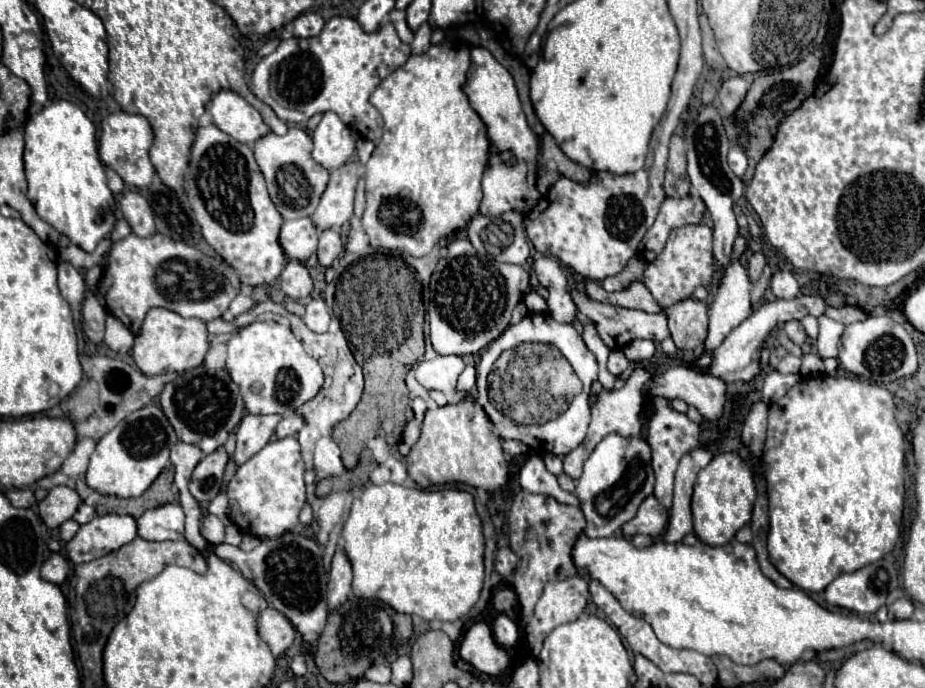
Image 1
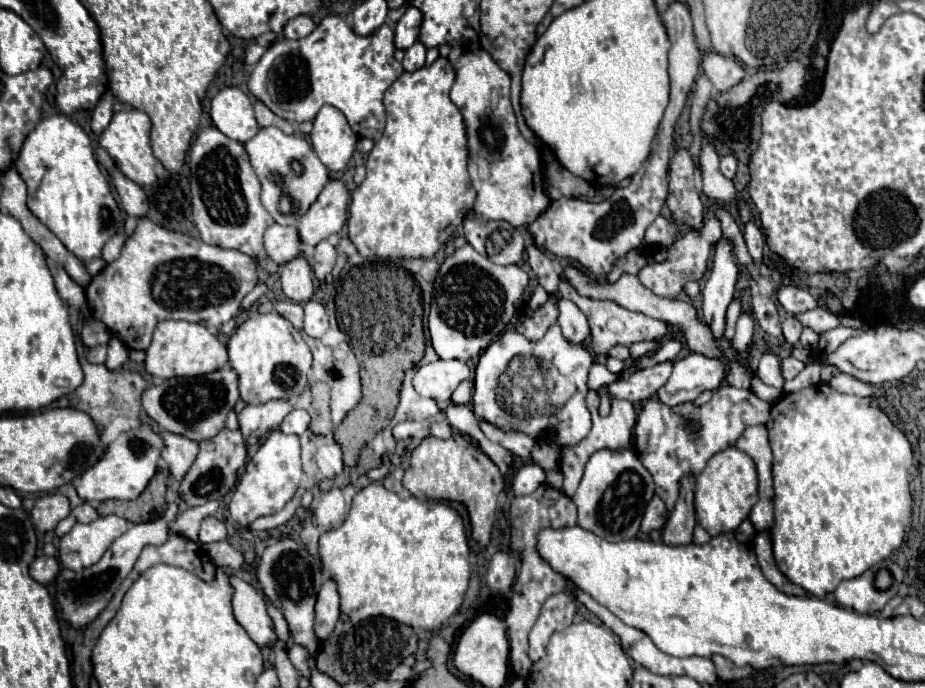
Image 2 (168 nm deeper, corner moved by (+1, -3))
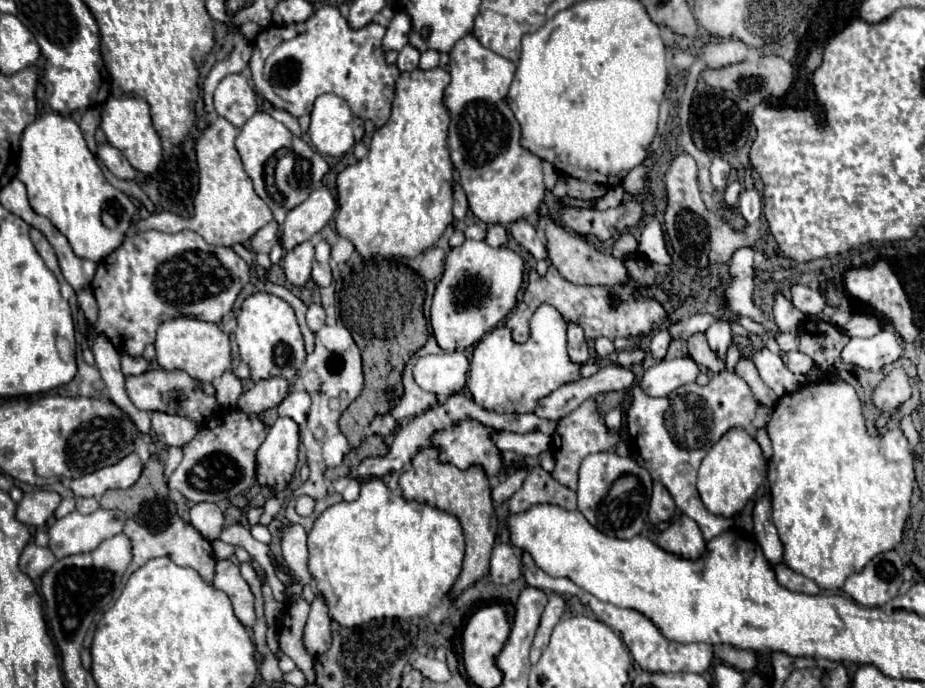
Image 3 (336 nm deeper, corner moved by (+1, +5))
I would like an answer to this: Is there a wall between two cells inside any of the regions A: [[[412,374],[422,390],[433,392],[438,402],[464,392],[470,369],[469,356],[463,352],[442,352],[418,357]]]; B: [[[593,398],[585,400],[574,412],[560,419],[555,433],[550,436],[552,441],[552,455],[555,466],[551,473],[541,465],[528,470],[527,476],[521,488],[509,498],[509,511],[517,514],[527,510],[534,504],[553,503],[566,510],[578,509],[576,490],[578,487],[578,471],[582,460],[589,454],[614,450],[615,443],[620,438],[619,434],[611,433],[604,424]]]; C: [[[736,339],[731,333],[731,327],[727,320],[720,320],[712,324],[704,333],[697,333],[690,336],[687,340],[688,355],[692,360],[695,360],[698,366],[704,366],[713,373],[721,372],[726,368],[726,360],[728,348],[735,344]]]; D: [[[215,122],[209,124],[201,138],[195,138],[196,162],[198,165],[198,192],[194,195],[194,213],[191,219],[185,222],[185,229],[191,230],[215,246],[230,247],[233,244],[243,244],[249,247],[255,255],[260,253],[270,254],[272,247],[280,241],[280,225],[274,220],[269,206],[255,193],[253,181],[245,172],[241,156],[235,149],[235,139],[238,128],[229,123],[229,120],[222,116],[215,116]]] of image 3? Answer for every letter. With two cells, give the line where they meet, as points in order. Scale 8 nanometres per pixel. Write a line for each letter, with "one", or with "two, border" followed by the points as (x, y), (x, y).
A: one
B: two, border (551, 473), (550, 475), (554, 479), (575, 491)
C: two, border (704, 332), (708, 347), (723, 361)
D: two, border (273, 220), (261, 227), (248, 240), (247, 245)

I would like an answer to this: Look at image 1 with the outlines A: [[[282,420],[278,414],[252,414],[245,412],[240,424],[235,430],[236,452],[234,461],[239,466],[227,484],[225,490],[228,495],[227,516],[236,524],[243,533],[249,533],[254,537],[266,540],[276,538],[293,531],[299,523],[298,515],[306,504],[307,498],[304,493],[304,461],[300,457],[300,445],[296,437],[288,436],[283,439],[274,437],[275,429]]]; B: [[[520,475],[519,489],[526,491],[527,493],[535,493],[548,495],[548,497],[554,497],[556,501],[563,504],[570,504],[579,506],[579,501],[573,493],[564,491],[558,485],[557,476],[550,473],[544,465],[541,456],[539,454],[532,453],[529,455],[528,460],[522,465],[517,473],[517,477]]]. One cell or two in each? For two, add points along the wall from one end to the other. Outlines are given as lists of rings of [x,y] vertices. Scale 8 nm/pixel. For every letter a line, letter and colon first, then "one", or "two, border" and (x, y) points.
A: two, border (274, 437), (256, 452), (239, 466)
B: one

